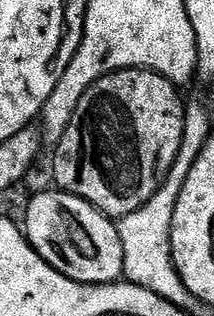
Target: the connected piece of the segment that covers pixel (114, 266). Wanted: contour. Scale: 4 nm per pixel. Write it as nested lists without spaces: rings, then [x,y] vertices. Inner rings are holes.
[[[62,191],[39,193],[27,205],[25,236],[61,275],[82,285],[109,285],[123,277],[119,226],[85,199]]]

